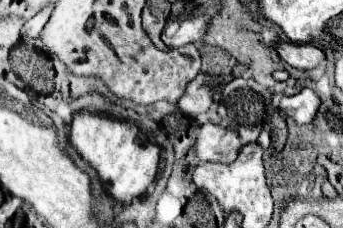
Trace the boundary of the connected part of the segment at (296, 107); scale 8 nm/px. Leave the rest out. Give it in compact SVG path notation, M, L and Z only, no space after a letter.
M302 88L294 96L282 96L282 94L276 96L272 104L286 120L292 120L294 124L302 126L302 124L312 122L314 114L320 106L320 98L314 94L314 90Z

